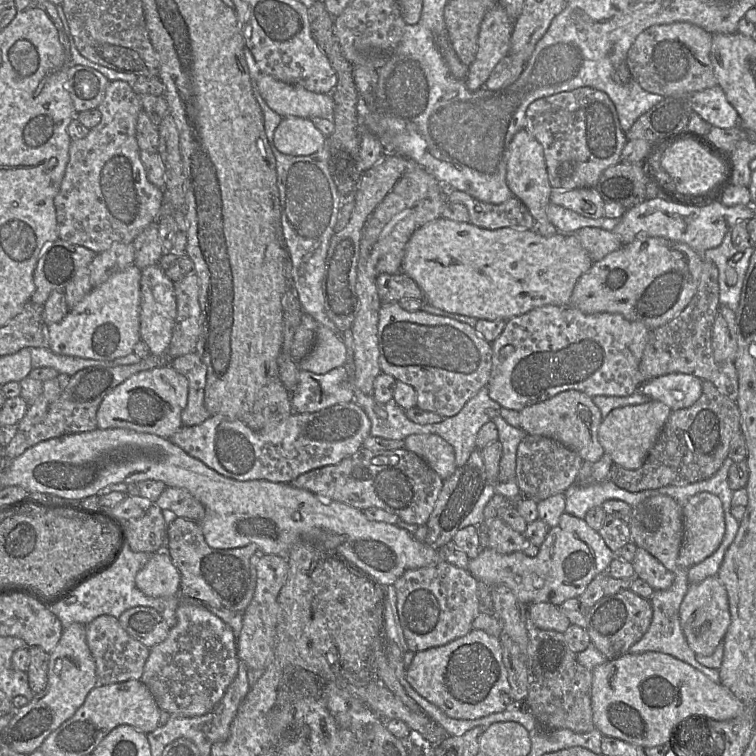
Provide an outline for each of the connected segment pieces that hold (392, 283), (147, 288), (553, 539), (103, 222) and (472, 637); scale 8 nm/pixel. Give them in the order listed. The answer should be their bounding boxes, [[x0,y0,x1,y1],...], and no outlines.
[[375,272,425,304],[140,264,177,355],[467,512,615,606],[54,81,164,253],[405,629,514,719]]

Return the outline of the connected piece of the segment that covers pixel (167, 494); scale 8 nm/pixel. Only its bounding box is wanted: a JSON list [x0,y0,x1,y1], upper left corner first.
[154,487,205,524]

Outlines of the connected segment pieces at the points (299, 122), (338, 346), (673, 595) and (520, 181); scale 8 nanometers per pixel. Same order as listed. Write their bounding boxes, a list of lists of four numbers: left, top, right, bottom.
[[274,116,326,156],[297,325,347,374],[629,568,719,682],[506,128,552,222]]

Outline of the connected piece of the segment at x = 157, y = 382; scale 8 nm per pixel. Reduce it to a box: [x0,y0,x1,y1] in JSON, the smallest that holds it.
[96,365,188,439]

